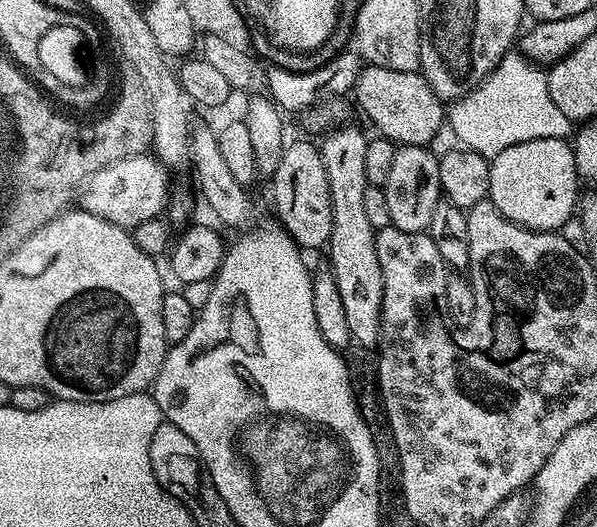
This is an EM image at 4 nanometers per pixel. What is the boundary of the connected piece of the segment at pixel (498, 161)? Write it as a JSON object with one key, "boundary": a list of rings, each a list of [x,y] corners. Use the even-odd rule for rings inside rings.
{"boundary":[[[535,138],[531,142],[507,146],[507,150],[492,157],[489,165],[488,199],[493,201],[499,214],[523,228],[532,228],[534,232],[557,232],[566,222],[574,219],[579,204],[579,181],[572,143],[568,139]]]}

